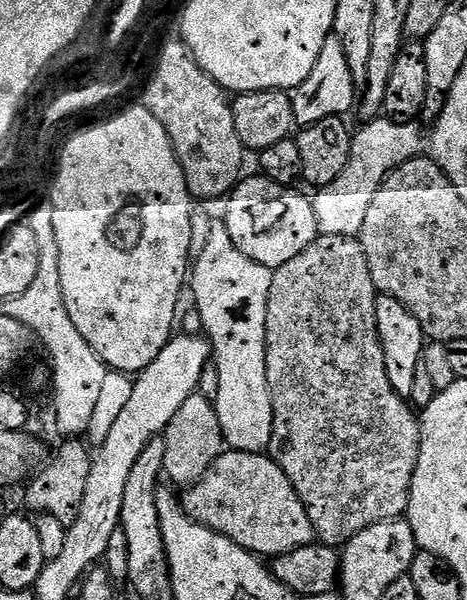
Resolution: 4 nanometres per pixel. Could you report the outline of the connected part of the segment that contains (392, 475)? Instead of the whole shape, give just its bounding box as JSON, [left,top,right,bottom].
[266,234,422,545]

